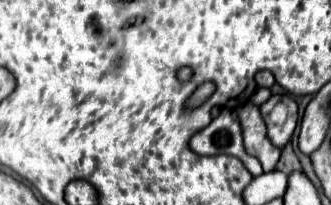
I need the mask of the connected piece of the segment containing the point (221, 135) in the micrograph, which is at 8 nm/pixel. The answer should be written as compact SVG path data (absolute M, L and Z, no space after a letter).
M222 109L221 114L213 118L205 130L201 130L191 138L191 148L203 156L211 156L211 154L235 156L245 164L245 168L253 176L263 174L259 160L249 156L243 148L241 125L234 110Z

